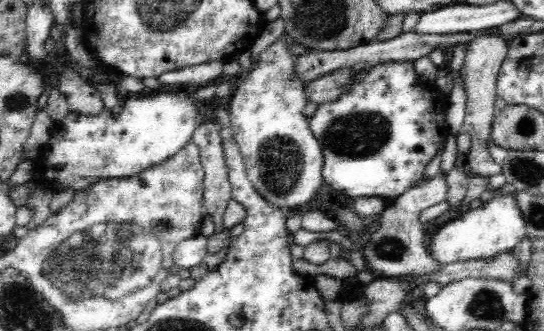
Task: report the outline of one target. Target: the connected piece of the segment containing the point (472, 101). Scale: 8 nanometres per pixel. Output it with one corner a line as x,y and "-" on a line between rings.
493,29
479,32
478,36
470,42
466,50
463,68
463,81
466,98
466,116
462,125
462,132
471,136
471,148
465,156
465,167
480,177
491,177
502,173
502,169
489,153
489,144
492,143
493,122
495,120
495,100
497,94
497,79
501,62
507,54
505,38

